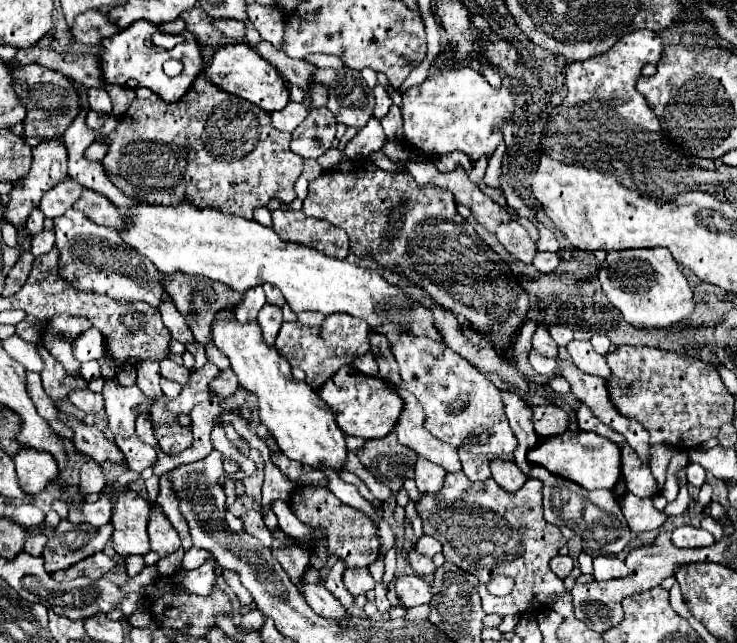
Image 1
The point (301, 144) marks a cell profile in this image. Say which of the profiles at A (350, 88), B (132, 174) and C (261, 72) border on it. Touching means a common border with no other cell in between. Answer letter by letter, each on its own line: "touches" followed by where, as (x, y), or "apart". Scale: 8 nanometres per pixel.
A: touches (332, 113)
B: touches (292, 151)
C: apart

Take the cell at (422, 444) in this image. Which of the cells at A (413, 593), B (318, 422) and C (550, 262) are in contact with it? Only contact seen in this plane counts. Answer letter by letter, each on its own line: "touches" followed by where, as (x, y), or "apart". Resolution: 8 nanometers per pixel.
A: apart
B: apart
C: apart

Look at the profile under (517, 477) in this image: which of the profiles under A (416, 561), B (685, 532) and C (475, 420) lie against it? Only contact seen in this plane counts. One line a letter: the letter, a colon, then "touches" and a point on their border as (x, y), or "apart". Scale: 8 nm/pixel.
A: apart
B: apart
C: touches (500, 458)

